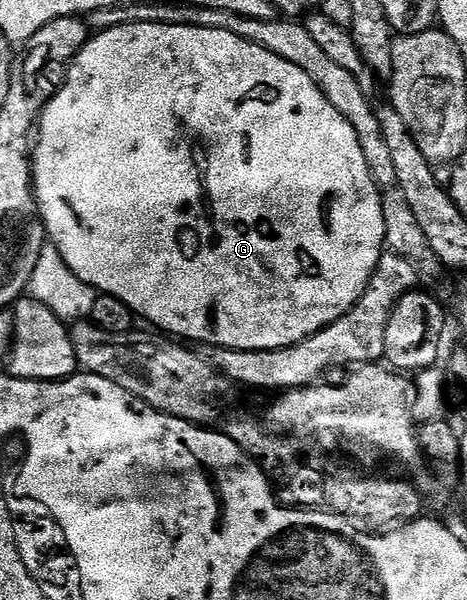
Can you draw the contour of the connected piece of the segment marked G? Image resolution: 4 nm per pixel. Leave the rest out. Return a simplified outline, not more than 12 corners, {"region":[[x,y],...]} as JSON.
{"region":[[225,30],[93,34],[36,210],[169,336],[289,347],[385,254],[354,125]]}

